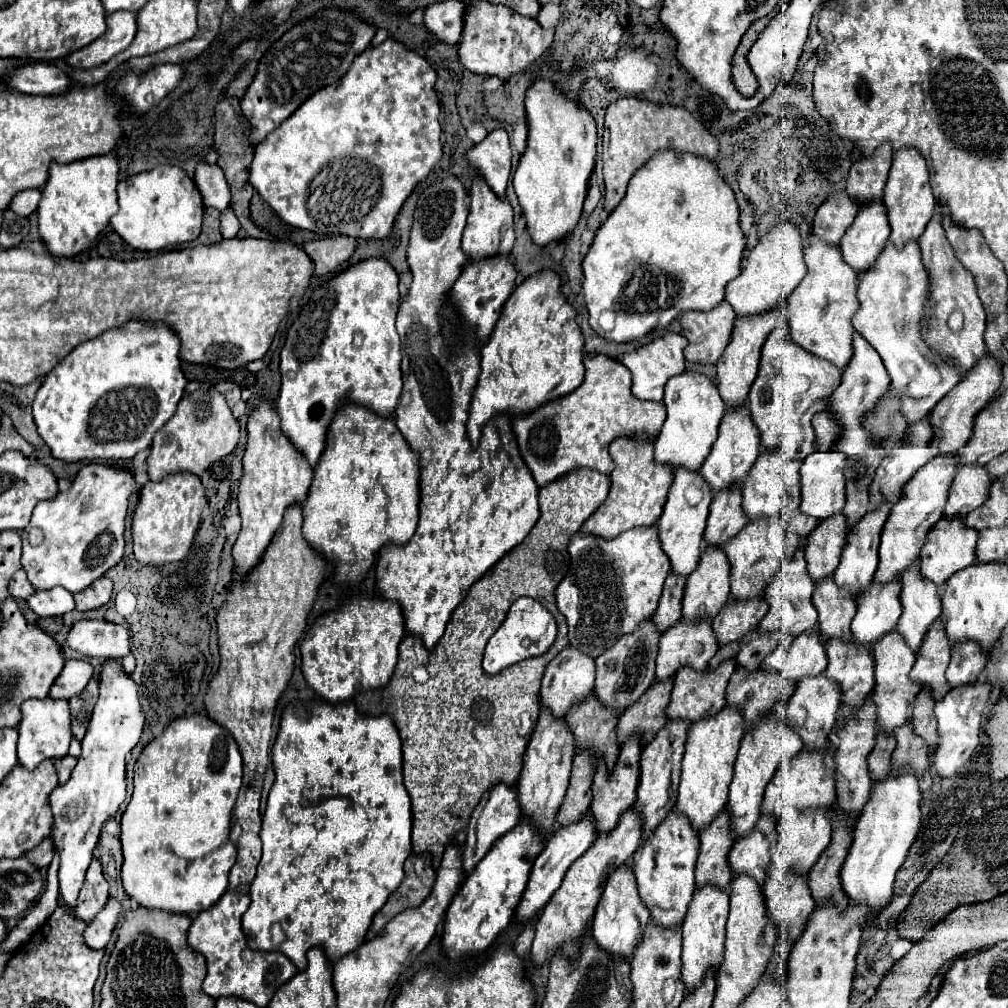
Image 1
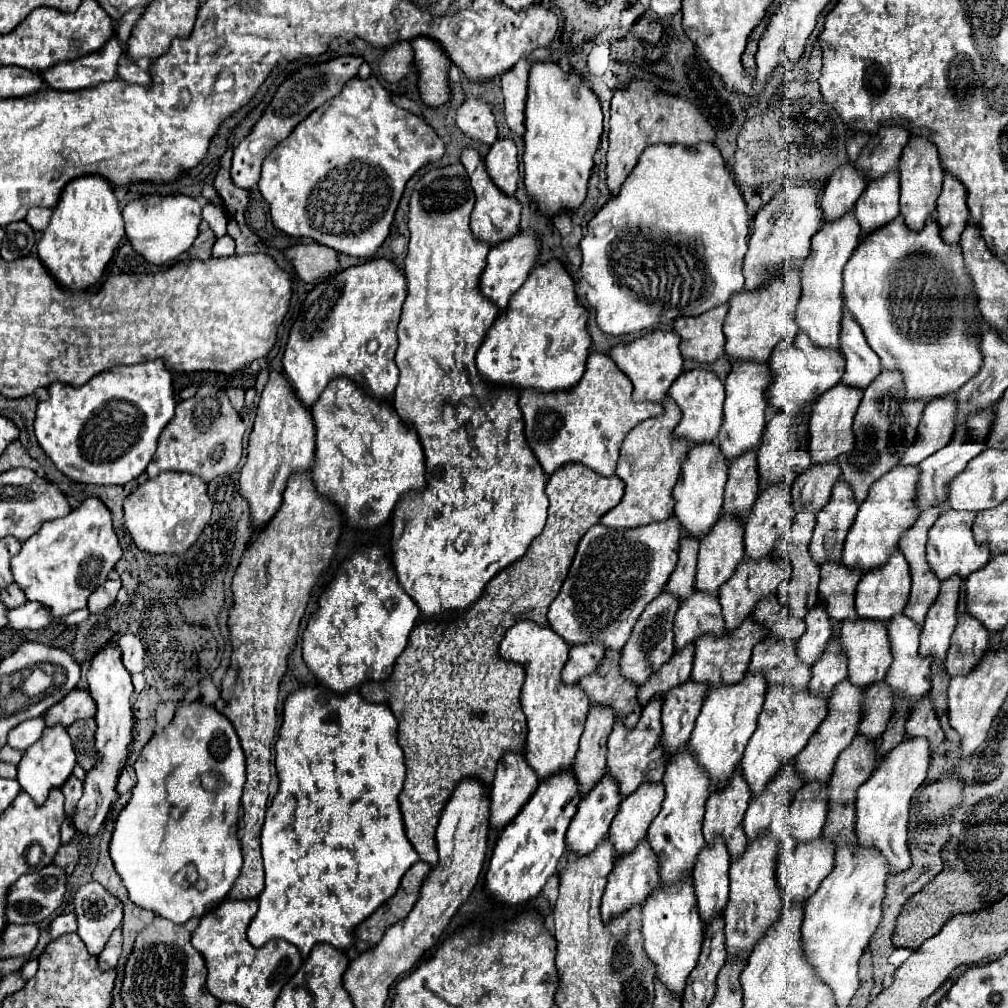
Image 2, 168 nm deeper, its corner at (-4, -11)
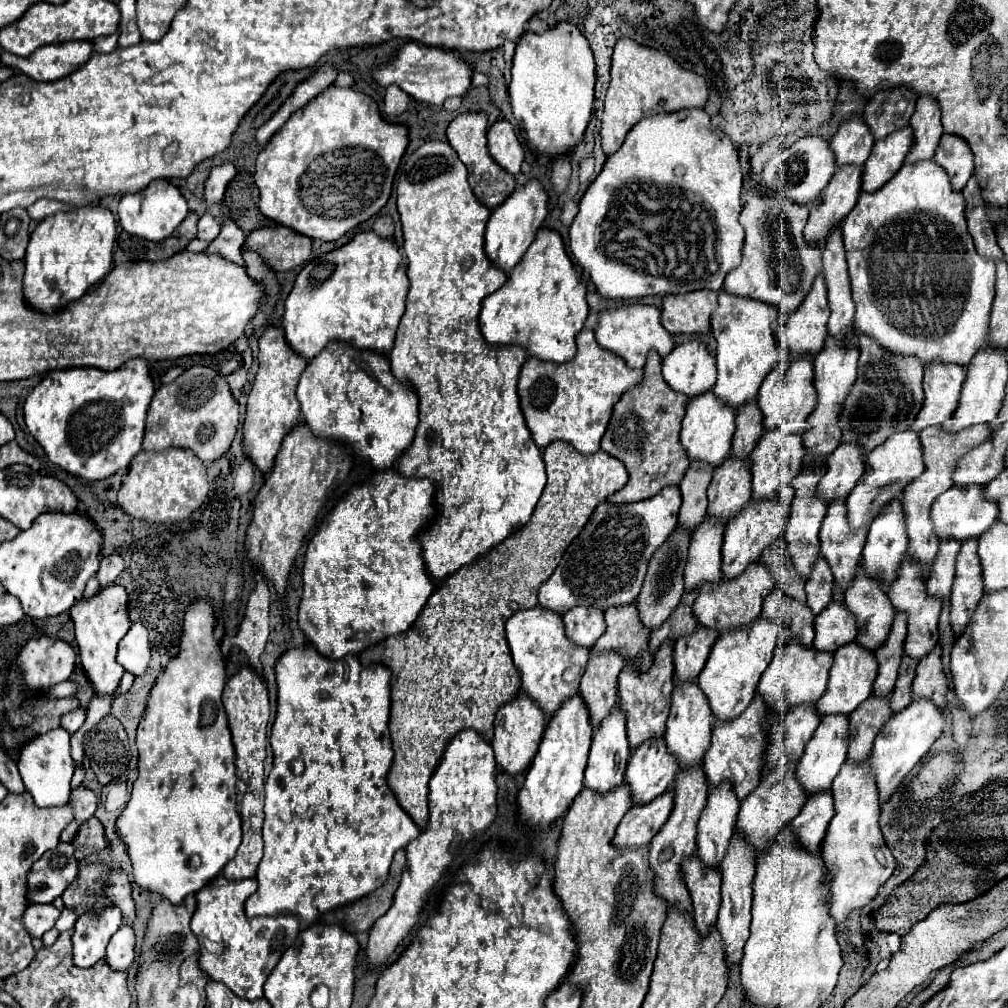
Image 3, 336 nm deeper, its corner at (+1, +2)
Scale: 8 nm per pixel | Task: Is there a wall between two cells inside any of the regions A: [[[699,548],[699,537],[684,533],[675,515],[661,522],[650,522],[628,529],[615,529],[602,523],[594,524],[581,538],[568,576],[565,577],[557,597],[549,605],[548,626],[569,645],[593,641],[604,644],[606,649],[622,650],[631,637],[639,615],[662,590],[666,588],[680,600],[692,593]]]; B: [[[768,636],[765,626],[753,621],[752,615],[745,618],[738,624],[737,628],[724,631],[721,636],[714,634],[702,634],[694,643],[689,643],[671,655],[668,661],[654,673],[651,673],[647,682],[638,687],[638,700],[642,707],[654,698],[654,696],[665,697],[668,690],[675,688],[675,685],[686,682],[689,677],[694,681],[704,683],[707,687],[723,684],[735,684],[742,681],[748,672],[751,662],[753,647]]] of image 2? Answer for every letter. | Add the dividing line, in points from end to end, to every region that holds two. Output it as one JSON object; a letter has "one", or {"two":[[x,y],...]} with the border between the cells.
{"A":{"two":[[684,533],[679,540],[676,563],[666,581],[665,587]]},"B":{"two":[[694,643],[693,660],[690,676]]}}

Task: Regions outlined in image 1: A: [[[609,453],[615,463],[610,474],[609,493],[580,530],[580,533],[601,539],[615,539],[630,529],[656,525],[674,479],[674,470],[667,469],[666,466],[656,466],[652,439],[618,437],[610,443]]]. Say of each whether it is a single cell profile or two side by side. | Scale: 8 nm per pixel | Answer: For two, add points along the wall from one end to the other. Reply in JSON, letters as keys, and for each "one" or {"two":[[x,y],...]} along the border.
{"A":"one"}

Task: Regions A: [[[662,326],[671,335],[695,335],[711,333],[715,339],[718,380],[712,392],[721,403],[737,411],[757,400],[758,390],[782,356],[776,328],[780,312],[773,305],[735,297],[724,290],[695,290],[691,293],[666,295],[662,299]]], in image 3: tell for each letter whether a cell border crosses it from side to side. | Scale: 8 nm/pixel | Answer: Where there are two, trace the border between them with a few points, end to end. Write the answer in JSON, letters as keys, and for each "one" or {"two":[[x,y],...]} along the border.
{"A":{"two":[[719,292],[717,294],[717,306],[710,318],[711,332]]}}

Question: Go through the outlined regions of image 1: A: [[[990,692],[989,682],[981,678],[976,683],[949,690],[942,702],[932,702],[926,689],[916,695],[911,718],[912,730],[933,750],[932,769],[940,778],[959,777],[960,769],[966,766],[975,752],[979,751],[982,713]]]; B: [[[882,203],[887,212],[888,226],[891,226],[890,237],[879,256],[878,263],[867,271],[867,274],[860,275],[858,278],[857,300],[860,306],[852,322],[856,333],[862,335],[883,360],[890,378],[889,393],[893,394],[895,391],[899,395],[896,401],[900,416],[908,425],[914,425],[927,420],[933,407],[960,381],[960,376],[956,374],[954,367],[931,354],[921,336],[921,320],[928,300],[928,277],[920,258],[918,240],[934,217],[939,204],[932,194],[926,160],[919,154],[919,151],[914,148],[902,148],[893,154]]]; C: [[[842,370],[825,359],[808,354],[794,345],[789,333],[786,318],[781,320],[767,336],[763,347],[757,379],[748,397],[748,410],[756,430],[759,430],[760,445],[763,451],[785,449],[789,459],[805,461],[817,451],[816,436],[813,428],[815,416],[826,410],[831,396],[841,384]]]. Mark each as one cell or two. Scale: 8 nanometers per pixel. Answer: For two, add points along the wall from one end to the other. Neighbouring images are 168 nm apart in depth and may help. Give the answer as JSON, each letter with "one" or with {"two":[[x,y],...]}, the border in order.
{"A":{"two":[[935,703],[933,714],[937,743],[932,749]]},"B":{"two":[[889,239],[897,249],[901,249],[909,241],[917,242]]},"C":"one"}

